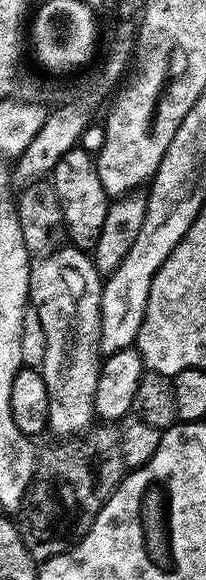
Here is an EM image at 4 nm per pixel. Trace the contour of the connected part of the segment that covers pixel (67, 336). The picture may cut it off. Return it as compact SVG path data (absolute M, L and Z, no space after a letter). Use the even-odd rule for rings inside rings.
M71 245L61 246L52 254L37 258L30 269L28 301L31 310L38 313L38 321L42 321L42 333L46 333L46 357L38 370L46 381L46 393L50 397L47 430L53 431L56 437L79 437L94 423L94 389L98 387L102 362L98 354L101 286L102 275L93 260L81 248Z

